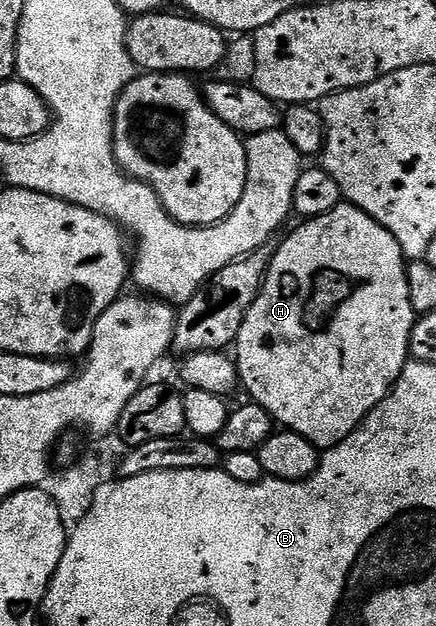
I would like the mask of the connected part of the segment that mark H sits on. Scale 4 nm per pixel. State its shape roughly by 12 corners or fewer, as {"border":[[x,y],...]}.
{"border":[[344,201],[270,256],[233,347],[336,447],[395,386],[401,245]]}

